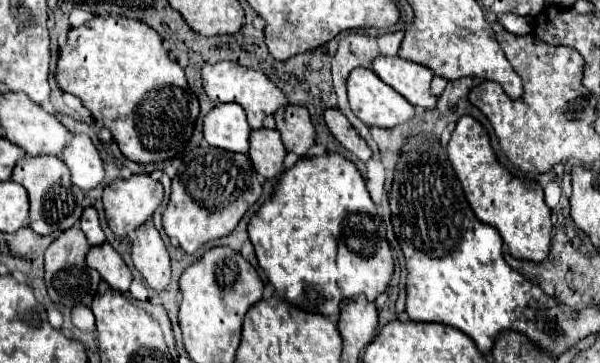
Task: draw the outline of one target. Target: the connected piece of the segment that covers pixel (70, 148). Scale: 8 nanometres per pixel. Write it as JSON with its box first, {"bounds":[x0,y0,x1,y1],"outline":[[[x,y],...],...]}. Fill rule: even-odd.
{"bounds":[61,134,105,192],"outline":[[[73,134],[63,148],[61,160],[71,170],[71,182],[83,192],[95,188],[105,176],[99,152],[87,134]]]}

